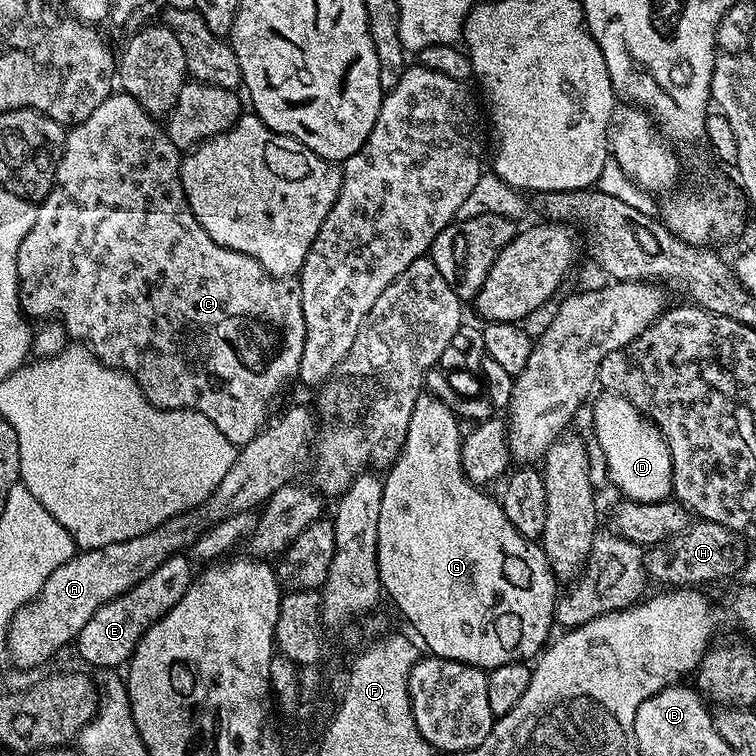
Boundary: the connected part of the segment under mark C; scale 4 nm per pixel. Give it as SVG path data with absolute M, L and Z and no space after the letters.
M123 90L113 91L90 114L90 118L86 118L80 124L71 125L67 129L64 137L64 149L56 167L54 186L50 190L50 194L46 194L46 198L39 201L36 209L36 217L34 218L34 226L30 226L30 234L26 234L26 238L22 238L22 246L18 246L16 276L20 280L20 311L28 318L33 318L32 316L38 316L37 318L55 317L55 319L64 324L65 330L73 341L79 342L83 347L90 349L102 363L108 364L112 368L118 368L121 372L127 372L129 376L132 376L138 382L138 386L143 390L144 396L152 403L153 407L159 409L192 408L196 412L206 414L206 418L210 418L210 422L214 422L214 426L218 426L218 430L222 430L222 434L226 434L226 438L231 444L243 446L259 435L261 429L265 427L266 421L269 419L269 417L267 418L268 407L271 406L272 399L283 390L284 383L287 380L295 381L297 379L300 371L300 363L302 362L302 350L306 342L306 318L302 318L302 290L300 289L299 279L290 276L271 276L254 258L250 258L238 250L230 250L226 246L218 246L218 242L214 242L214 238L210 238L210 234L206 234L206 230L202 230L202 226L198 222L198 218L194 218L194 214L186 202L186 194L182 190L182 182L180 181L181 159L181 149L176 148L174 142L170 142L170 138L168 137L167 131L162 127L161 121L157 117L150 115L134 97L126 94Z

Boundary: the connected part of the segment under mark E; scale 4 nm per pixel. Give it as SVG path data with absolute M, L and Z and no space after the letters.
M177 554L166 558L152 573L113 600L106 602L86 626L76 635L74 648L88 664L94 664L99 670L116 670L127 665L132 659L132 651L154 622L158 622L186 594L194 579L193 561L187 555Z

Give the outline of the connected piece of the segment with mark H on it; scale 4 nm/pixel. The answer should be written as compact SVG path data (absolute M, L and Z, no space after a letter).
M709 520L693 523L679 536L661 540L647 549L644 558L644 571L649 581L657 580L660 586L673 589L689 586L704 586L711 580L720 580L723 576L739 573L746 559L746 547L737 533L726 526L718 526Z

